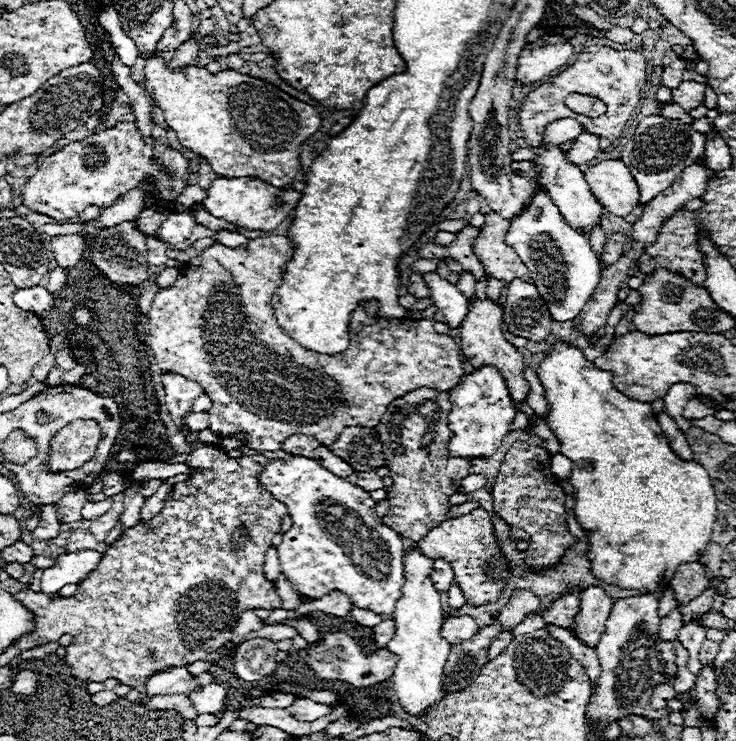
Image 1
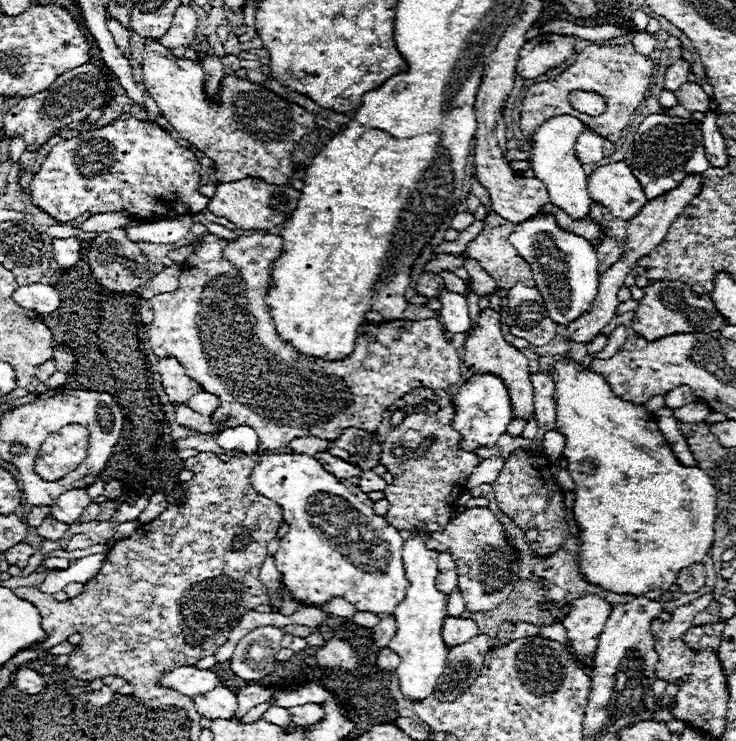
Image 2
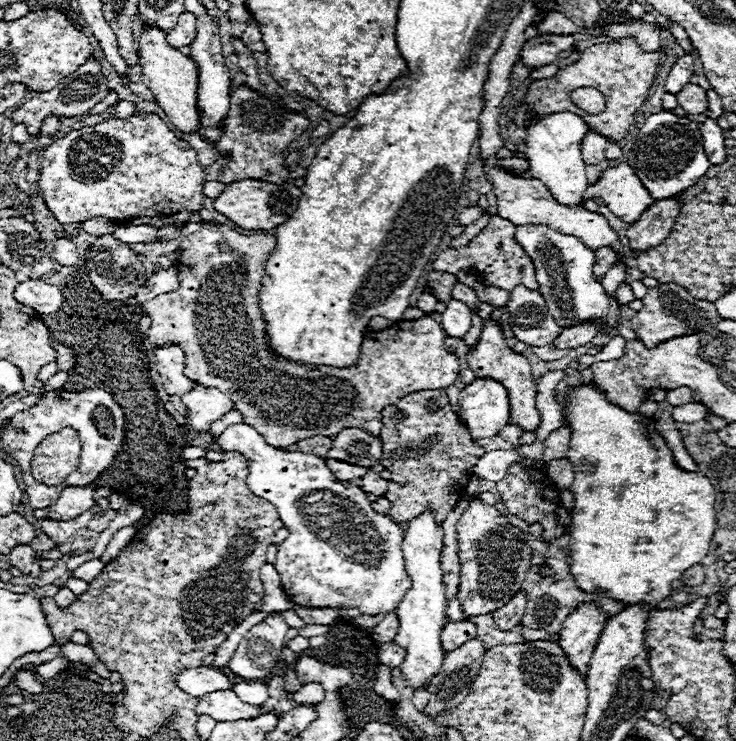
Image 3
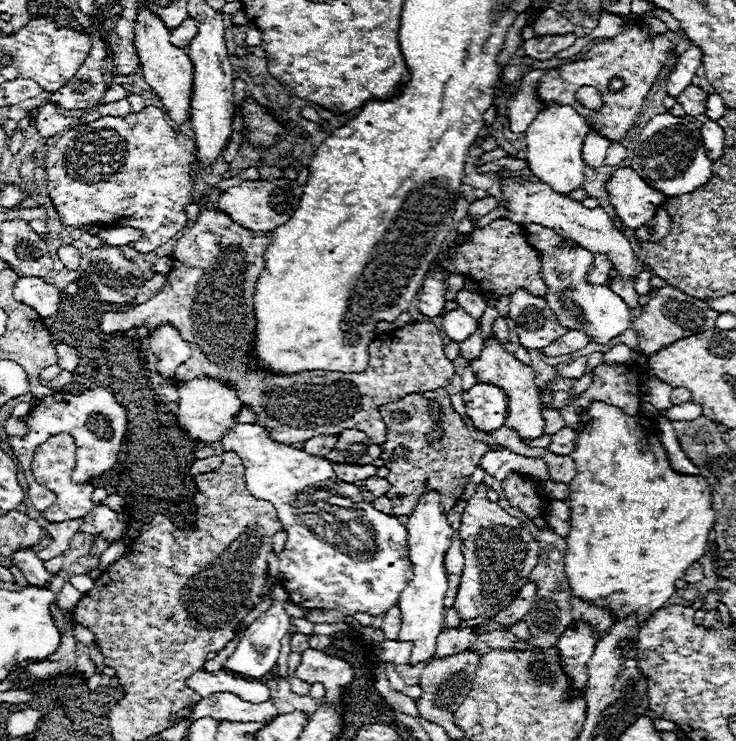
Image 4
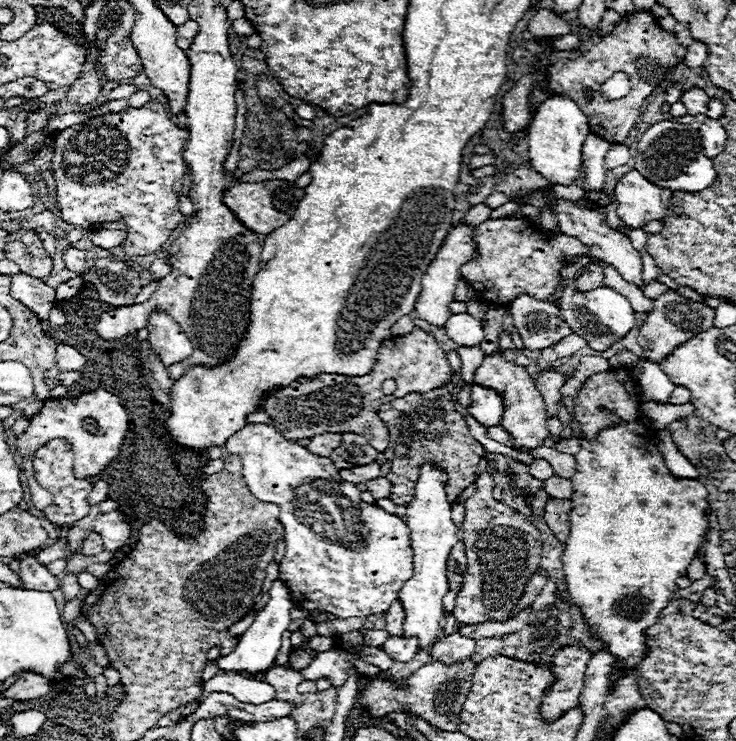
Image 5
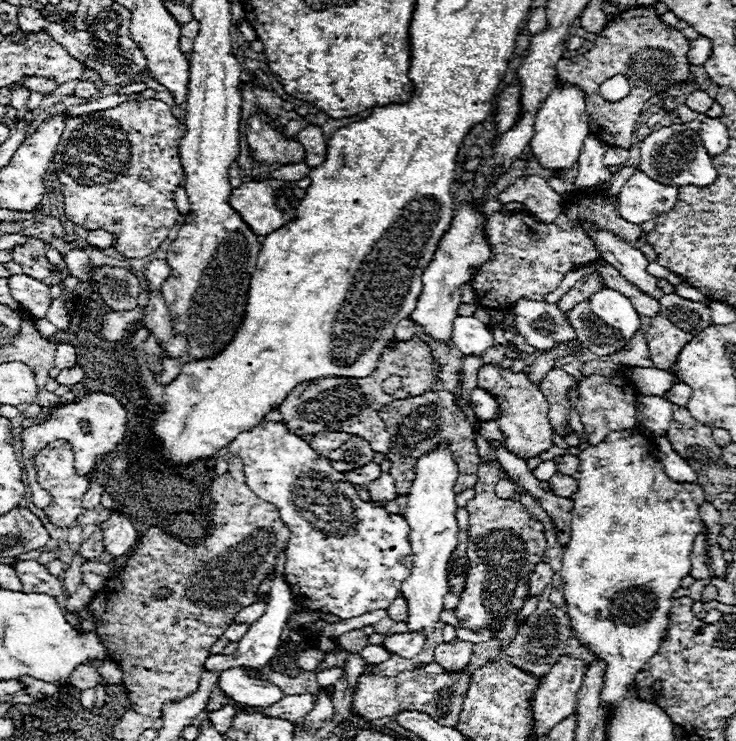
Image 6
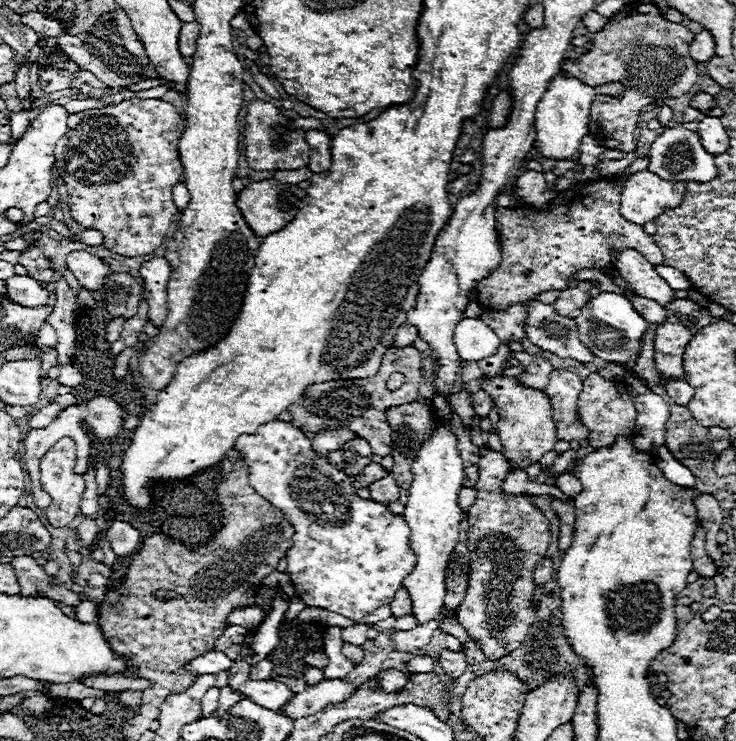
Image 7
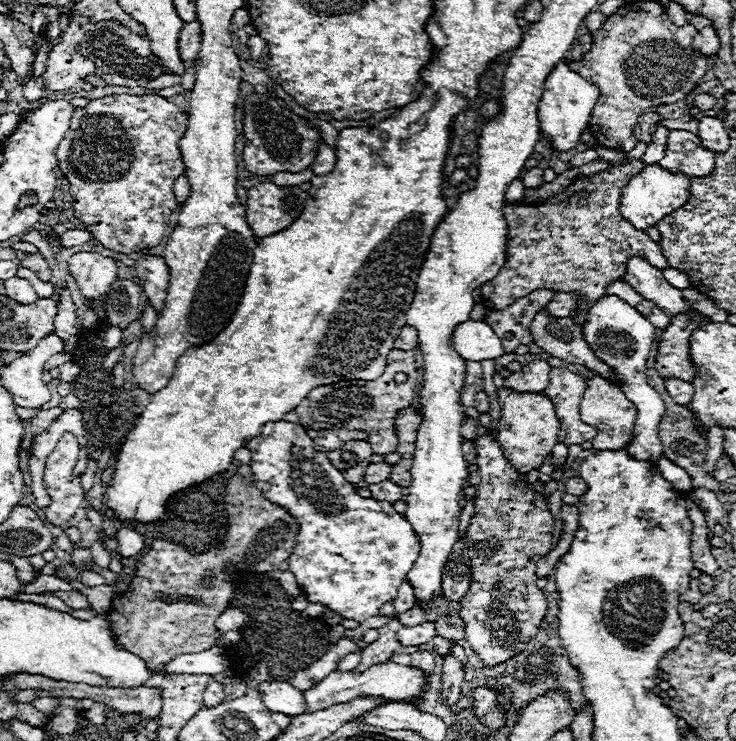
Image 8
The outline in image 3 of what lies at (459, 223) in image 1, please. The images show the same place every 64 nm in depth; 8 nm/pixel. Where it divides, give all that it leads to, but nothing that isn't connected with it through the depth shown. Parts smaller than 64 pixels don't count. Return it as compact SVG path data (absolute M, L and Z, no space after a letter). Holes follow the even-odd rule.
M468 206L468 208L460 214L458 222L464 224L464 226L468 226L468 224L472 224L474 220L478 220L480 216L484 216L484 210L482 210L480 206Z

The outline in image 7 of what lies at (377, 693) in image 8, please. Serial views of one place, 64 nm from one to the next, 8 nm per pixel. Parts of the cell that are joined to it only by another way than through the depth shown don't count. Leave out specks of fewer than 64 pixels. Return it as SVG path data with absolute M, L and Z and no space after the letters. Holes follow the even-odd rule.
M390 668L390 670L376 674L376 678L378 678L378 686L384 692L396 692L396 690L402 690L406 686L406 682L410 680L410 674L396 670L396 668ZM322 680L316 686L310 686L308 690L302 690L296 694L296 698L290 702L290 706L284 710L286 716L302 718L308 714L314 714L316 710L322 710L328 704L340 704L348 700L356 692L356 686L346 680Z

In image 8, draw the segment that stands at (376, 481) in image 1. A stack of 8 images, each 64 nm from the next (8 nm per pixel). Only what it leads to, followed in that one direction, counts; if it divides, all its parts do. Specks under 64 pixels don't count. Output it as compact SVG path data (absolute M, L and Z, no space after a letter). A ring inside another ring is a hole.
M384 480L384 482L378 482L378 484L370 484L368 486L372 490L372 498L384 498L386 502L398 502L402 498L402 488L396 486L394 482L390 480Z

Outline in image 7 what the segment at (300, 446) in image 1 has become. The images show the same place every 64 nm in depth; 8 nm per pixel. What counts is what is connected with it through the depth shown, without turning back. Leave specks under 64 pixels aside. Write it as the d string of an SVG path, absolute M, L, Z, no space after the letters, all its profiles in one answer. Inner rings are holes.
M320 430L312 438L312 446L316 452L328 454L332 450L338 450L340 446L344 446L352 438L356 438L356 432L350 432L350 430Z

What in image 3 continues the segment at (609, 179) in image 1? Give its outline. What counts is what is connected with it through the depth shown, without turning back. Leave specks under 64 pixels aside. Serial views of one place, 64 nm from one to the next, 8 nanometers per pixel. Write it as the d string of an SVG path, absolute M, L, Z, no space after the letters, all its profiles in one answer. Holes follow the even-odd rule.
M618 164L614 168L604 170L602 178L588 186L583 199L602 197L606 206L624 222L636 222L654 202L646 186L634 174L628 164Z

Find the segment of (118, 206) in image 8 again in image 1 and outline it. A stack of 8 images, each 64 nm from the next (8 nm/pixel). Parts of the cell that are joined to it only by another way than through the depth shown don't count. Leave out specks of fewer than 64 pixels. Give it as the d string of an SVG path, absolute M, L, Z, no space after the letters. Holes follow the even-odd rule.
M130 120L90 134L84 140L70 142L62 150L48 156L40 164L38 172L26 182L22 190L22 202L32 212L46 214L54 220L70 220L88 206L110 208L122 194L142 184L146 194L156 200L156 204L150 204L148 208L160 206L166 212L172 212L176 198L184 192L186 186L190 186L190 176L190 162L182 152L160 144L154 138L144 140L138 126Z

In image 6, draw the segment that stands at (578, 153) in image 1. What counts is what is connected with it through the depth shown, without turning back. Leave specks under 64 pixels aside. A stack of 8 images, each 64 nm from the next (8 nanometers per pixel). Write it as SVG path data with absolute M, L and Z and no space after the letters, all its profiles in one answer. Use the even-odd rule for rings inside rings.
M588 136L584 140L584 146L578 158L578 174L574 178L574 186L590 188L590 190L600 190L608 186L612 174L602 164L602 158L608 148L610 148L608 144L600 142L594 136Z

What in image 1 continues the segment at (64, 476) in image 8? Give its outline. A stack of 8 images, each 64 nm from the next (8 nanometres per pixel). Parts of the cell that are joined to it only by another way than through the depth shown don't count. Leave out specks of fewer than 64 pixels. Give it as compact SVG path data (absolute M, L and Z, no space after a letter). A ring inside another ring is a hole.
M76 420L64 426L50 442L48 468L72 470L88 462L96 454L100 440L98 424L92 420ZM78 490L78 492L72 492L72 494L66 494L64 498L60 498L60 502L56 504L56 514L58 514L58 520L60 522L76 522L80 520L80 510L82 506L88 502L86 498L86 492L84 490Z

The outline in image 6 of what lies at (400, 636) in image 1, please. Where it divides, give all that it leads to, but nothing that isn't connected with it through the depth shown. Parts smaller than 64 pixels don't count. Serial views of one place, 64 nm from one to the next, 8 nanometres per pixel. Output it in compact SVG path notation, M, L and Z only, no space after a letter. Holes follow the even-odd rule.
M442 442L434 450L418 458L414 466L416 478L412 482L404 518L410 526L410 544L414 550L412 574L404 580L402 596L408 602L408 628L434 632L438 616L444 610L442 600L448 594L448 558L458 544L458 522L456 522L456 494L454 484L458 480L458 464L452 458L450 444Z

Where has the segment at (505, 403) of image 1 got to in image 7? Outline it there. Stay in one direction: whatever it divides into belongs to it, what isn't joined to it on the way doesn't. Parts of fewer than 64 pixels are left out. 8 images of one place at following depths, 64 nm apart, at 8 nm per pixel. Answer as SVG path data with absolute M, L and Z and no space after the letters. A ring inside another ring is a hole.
M478 390L474 396L472 396L472 408L478 416L488 416L488 412L492 410L492 398L484 392L484 390Z

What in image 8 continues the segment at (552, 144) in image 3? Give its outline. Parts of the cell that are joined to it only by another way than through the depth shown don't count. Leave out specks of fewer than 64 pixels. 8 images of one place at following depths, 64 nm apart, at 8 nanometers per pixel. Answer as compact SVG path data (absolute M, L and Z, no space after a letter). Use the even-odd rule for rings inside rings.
M560 60L556 70L548 74L548 82L544 82L544 94L540 100L540 130L544 136L552 138L552 144L560 152L568 152L570 148L576 148L580 142L580 134L584 128L588 128L590 114L598 102L600 90L592 82L584 80L580 74L570 70L566 60Z

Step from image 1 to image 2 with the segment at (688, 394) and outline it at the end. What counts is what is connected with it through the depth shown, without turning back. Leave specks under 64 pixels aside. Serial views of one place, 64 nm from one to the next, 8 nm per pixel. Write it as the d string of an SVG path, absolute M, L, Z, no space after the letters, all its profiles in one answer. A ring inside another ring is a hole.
M678 386L678 388L670 390L668 394L664 394L664 402L672 410L676 410L680 406L686 406L688 402L694 402L694 400L696 400L696 396L688 386Z

